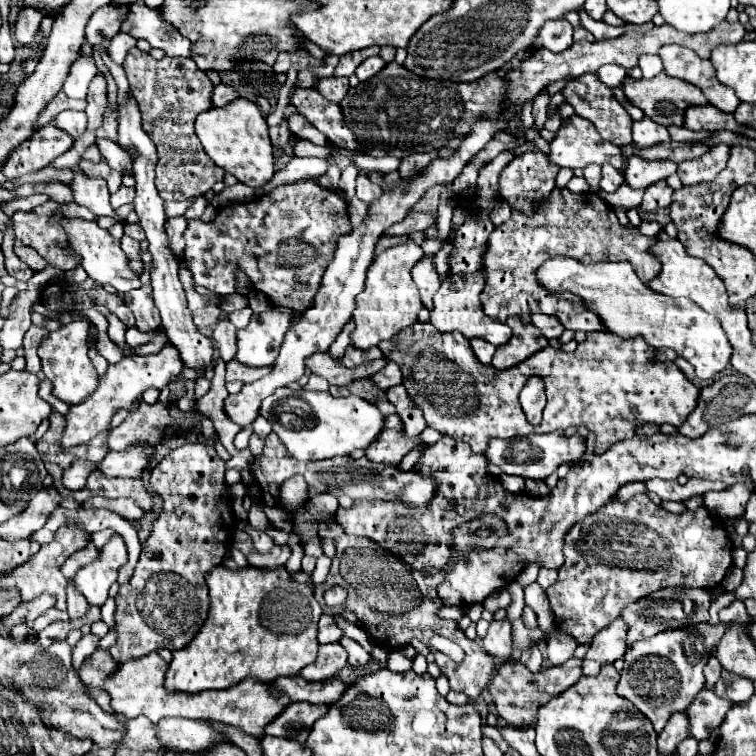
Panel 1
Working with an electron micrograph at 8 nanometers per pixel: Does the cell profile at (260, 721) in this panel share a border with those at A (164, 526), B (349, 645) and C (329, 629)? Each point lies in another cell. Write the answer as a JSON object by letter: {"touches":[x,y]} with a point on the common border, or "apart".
{"A":{"touches":[137,657]},"B":"apart","C":"apart"}

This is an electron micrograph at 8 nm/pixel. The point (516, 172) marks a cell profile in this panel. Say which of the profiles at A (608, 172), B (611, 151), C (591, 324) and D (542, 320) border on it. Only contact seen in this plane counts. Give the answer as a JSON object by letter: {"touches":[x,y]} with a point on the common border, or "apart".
{"A":"apart","B":{"touches":[552,162]},"C":{"touches":[536,207]},"D":"apart"}

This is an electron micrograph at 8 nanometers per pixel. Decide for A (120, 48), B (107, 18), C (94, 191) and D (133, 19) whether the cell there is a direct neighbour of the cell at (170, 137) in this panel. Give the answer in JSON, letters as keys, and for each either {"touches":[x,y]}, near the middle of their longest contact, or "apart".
{"A":{"touches":[127,54]},"B":"apart","C":"apart","D":{"touches":[178,56]}}

